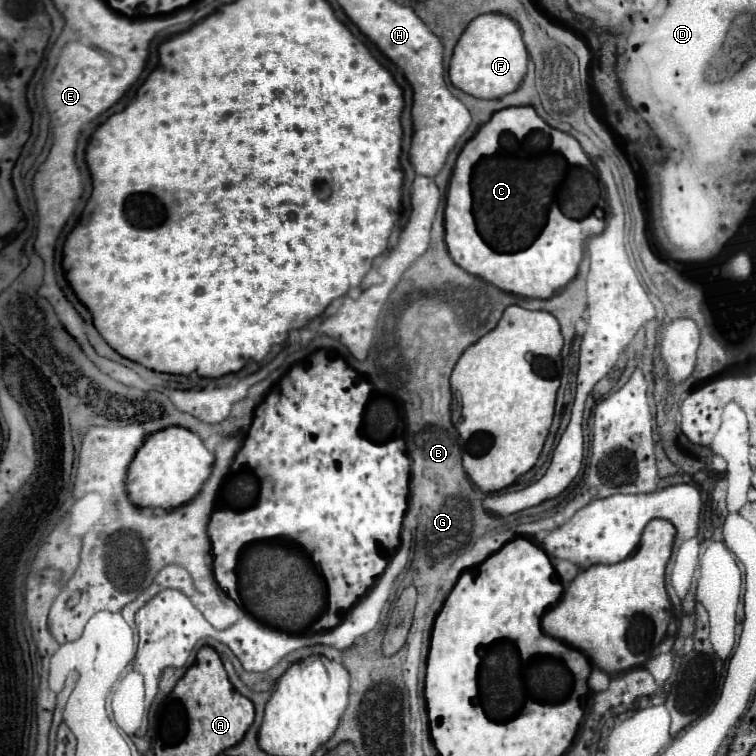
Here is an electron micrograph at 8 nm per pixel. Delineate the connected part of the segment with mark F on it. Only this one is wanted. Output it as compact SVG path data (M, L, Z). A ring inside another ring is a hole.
M503 14L477 16L459 38L449 64L451 84L475 98L501 98L519 88L527 72L527 48L515 20Z

